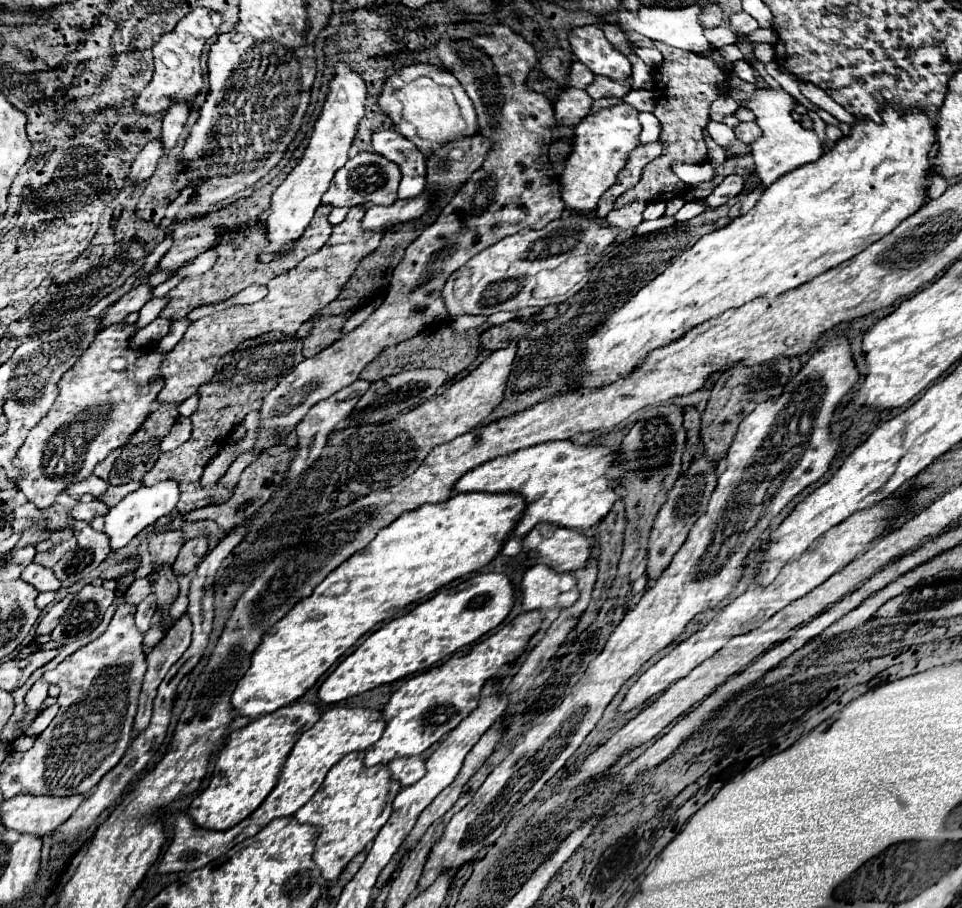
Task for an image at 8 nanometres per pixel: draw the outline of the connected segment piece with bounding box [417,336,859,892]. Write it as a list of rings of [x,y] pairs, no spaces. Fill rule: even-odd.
[[[837,336],[811,356],[785,386],[777,402],[763,402],[741,422],[725,458],[725,470],[707,506],[707,514],[695,522],[689,538],[655,586],[625,614],[623,622],[609,636],[603,652],[587,666],[561,706],[551,710],[541,724],[533,726],[533,730],[517,742],[509,756],[487,776],[473,800],[451,818],[445,826],[445,834],[429,852],[417,882],[419,892],[429,888],[441,872],[459,870],[473,860],[481,848],[493,844],[505,830],[507,814],[515,814],[529,804],[545,782],[565,766],[569,756],[601,720],[603,710],[619,688],[637,674],[649,658],[679,638],[695,614],[715,608],[735,588],[745,570],[747,556],[771,520],[803,488],[817,482],[829,470],[837,450],[837,440],[833,440],[829,432],[829,420],[857,380],[859,372],[847,338]]]

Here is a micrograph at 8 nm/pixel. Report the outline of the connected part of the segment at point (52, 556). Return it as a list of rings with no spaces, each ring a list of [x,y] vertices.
[[[75,538],[65,540],[65,542],[61,542],[61,544],[55,544],[51,550],[39,552],[39,554],[33,558],[33,562],[41,564],[41,566],[45,566],[45,568],[51,568],[51,566],[69,550],[69,546],[73,546],[73,544],[75,544]]]

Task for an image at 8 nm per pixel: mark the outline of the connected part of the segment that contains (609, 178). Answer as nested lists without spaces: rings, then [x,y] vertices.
[[[625,102],[613,107],[603,108],[595,116],[587,116],[577,124],[573,150],[569,154],[565,172],[561,176],[561,198],[575,212],[591,212],[597,208],[601,194],[613,186],[619,170],[625,166],[631,150],[639,146],[641,122],[639,110]]]

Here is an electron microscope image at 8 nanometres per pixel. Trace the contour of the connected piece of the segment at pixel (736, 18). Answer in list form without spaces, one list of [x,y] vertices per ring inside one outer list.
[[[737,12],[737,14],[733,14],[733,16],[729,18],[729,26],[731,26],[735,32],[743,34],[743,36],[747,36],[747,34],[751,34],[751,32],[755,32],[755,30],[759,28],[757,20],[751,18],[747,12]]]

